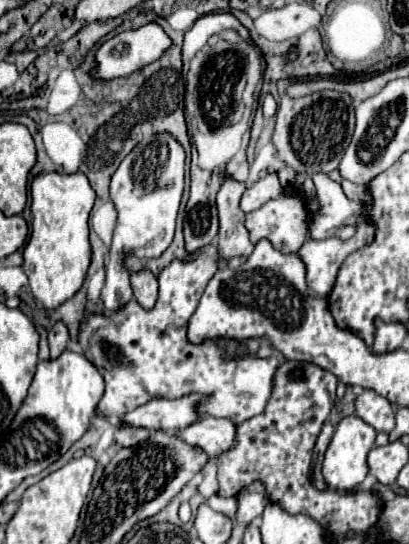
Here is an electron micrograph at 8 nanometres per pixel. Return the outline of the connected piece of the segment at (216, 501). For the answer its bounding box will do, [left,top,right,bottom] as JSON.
[206,495,236,519]

